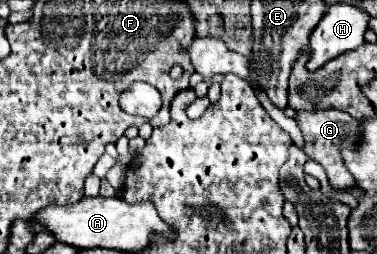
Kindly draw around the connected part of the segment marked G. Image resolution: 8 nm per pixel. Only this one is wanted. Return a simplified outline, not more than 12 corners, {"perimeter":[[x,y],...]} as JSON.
{"perimeter":[[341,110],[299,112],[305,154],[333,188],[351,188],[343,148],[359,142],[359,120]]}

